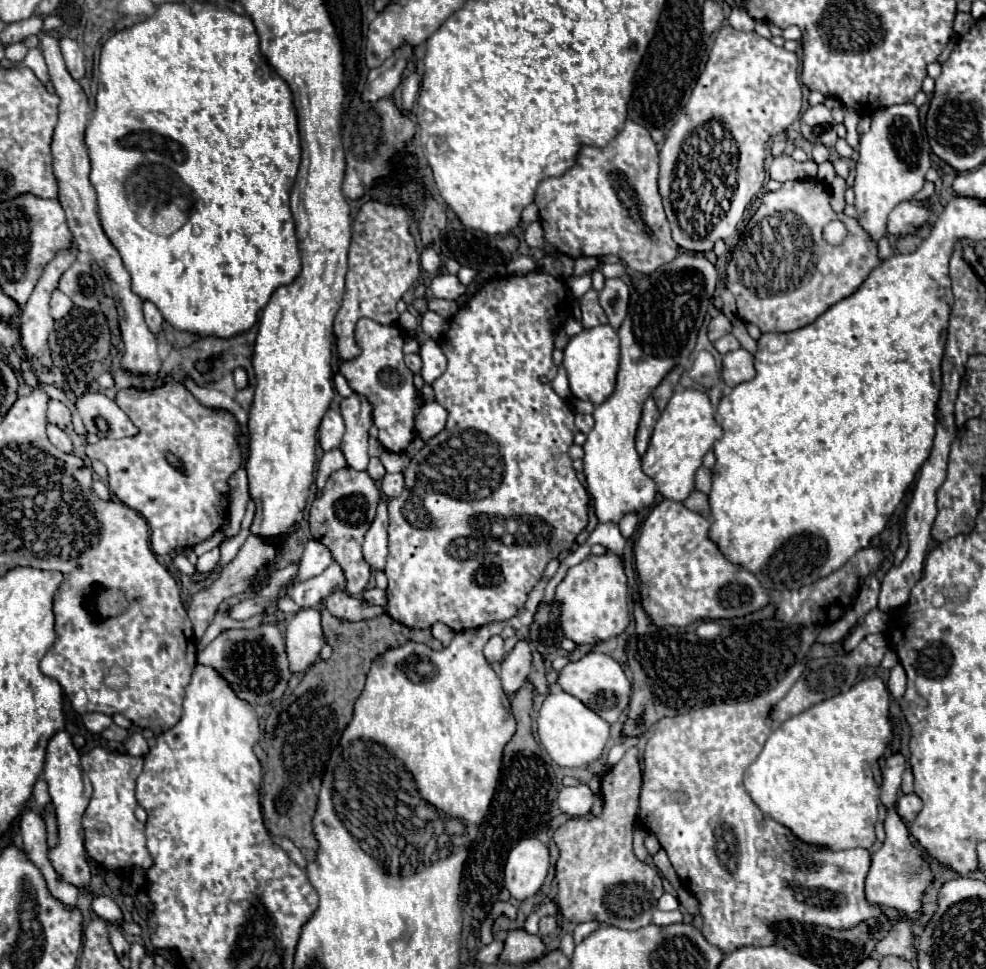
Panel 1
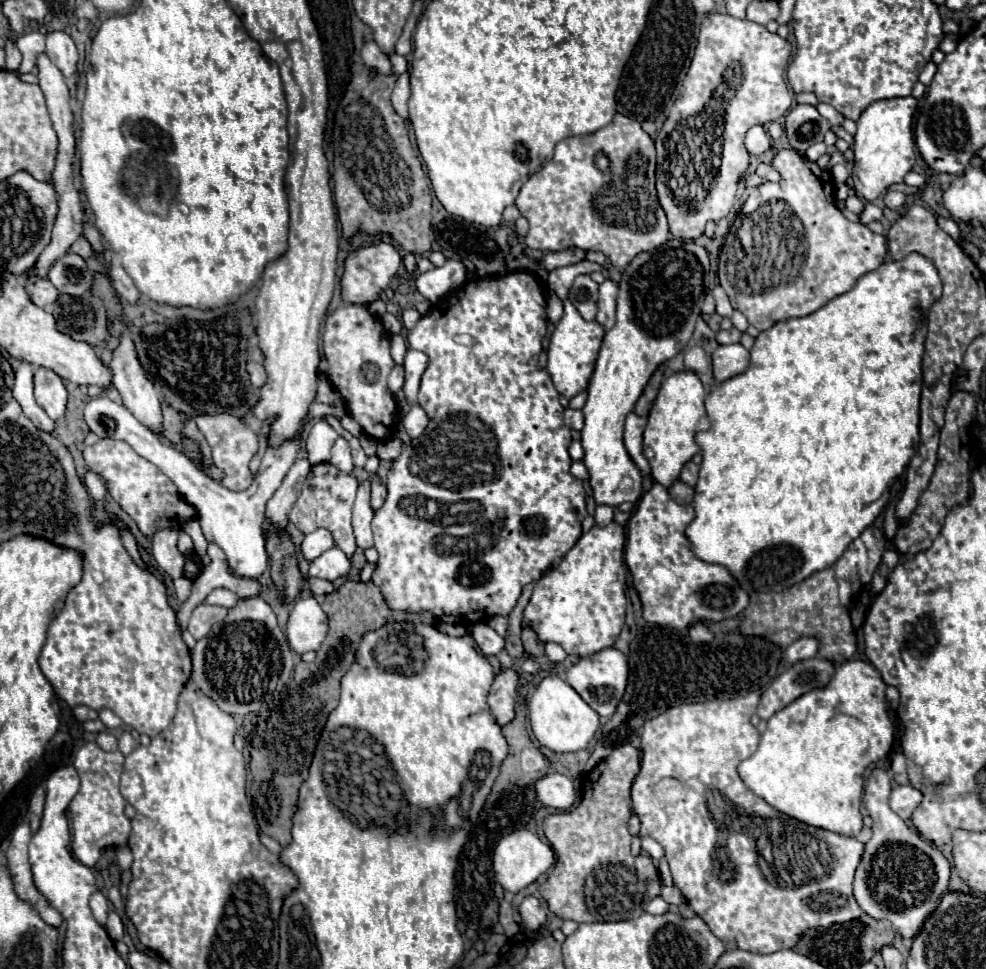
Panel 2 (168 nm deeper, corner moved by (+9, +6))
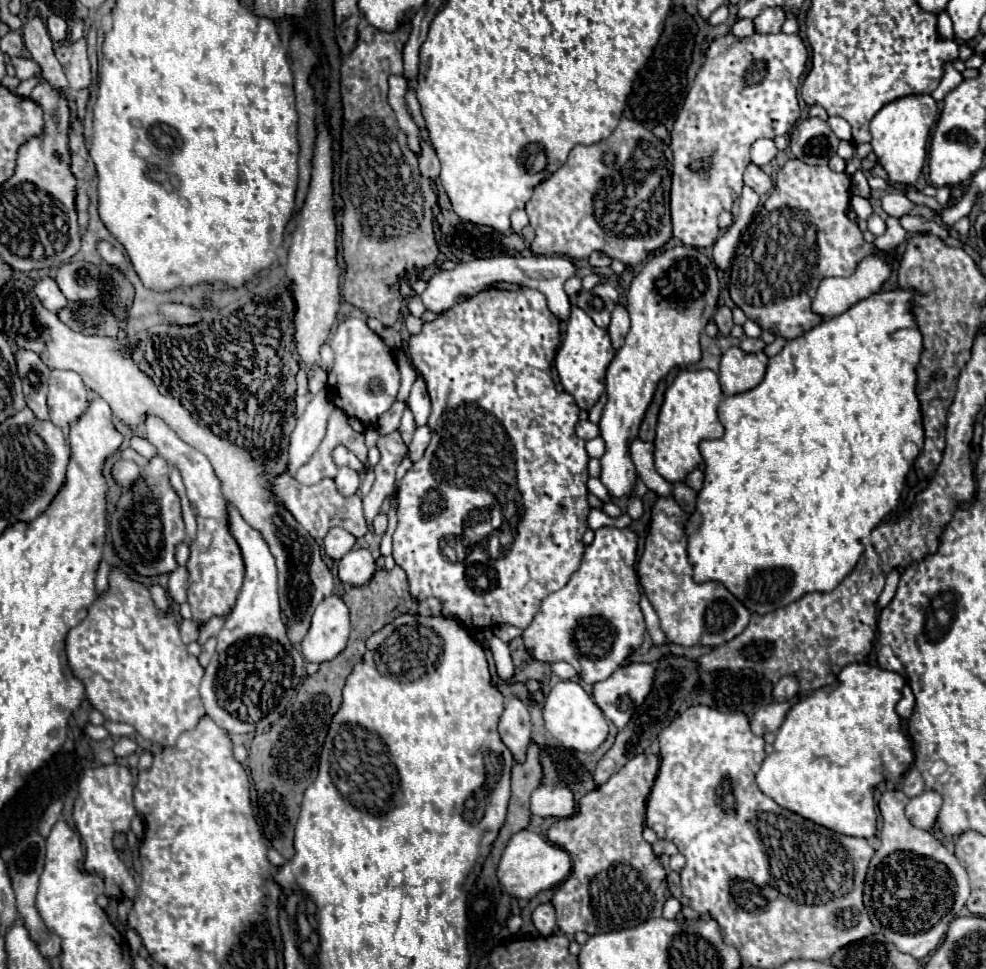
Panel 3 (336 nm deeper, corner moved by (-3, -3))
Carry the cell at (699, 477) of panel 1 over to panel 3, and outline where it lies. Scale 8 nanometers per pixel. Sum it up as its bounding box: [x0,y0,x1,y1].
[684,469,704,491]

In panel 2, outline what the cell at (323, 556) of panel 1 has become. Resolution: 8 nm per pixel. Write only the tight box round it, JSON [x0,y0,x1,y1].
[300,528,334,562]

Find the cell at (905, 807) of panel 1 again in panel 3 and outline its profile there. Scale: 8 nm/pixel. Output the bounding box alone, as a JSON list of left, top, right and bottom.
[906,791,942,829]

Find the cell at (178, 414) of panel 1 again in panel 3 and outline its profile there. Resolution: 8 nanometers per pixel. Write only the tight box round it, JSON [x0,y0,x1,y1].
[112,461,140,489]

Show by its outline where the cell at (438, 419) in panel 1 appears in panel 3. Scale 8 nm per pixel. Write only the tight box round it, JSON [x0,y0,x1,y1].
[408,425,430,463]

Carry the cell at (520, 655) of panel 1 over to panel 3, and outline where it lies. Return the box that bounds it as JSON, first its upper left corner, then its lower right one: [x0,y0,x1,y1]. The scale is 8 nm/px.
[500,697,530,763]

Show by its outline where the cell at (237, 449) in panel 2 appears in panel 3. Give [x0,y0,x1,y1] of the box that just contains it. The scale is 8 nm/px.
[272,475,368,539]

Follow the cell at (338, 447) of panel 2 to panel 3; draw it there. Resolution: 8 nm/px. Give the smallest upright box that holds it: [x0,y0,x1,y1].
[334,467,360,497]

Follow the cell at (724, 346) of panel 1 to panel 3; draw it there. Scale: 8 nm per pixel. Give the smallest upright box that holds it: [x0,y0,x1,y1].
[740,337,766,353]

